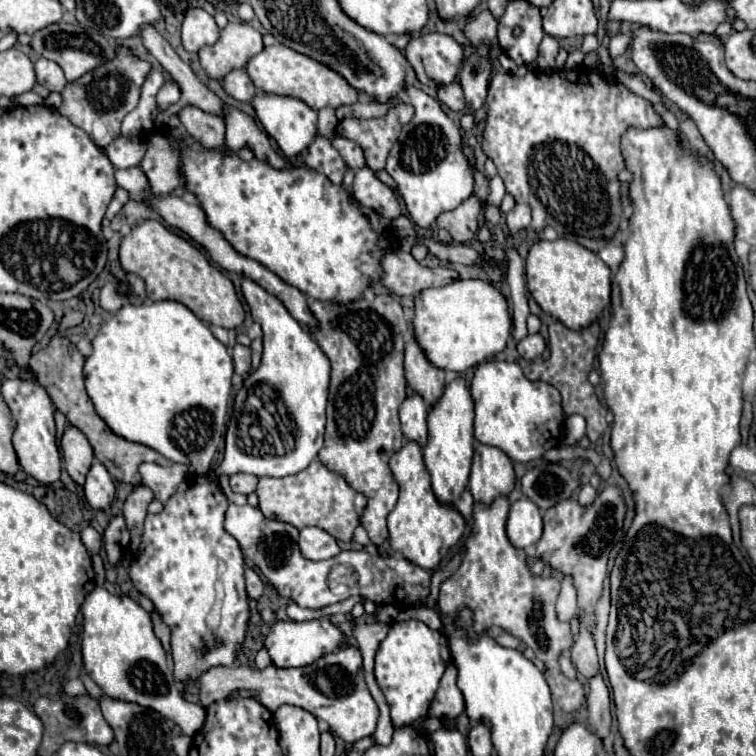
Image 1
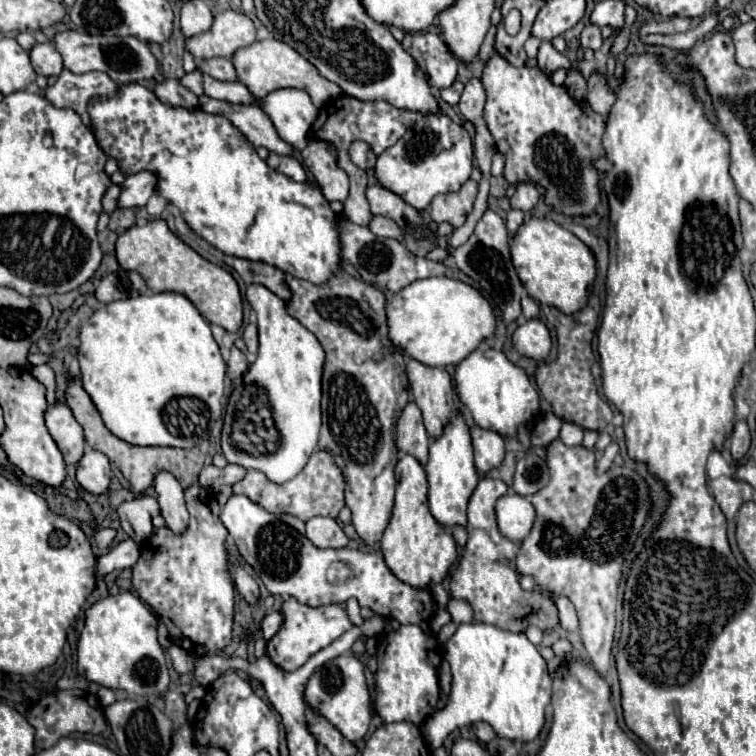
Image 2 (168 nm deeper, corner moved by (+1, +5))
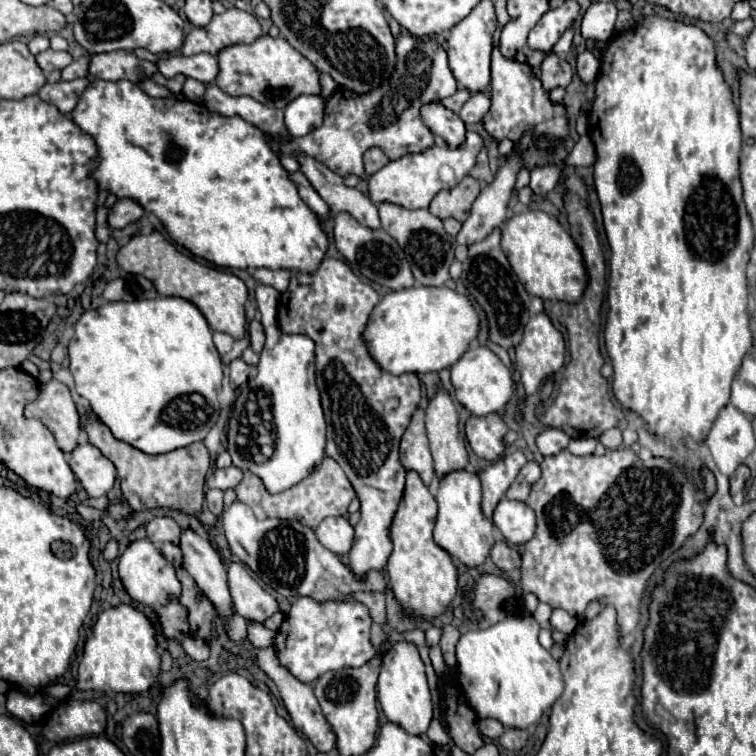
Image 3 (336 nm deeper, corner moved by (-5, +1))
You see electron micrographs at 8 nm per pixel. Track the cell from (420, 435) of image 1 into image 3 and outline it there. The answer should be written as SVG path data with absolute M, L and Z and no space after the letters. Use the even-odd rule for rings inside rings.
M417 408L411 418L411 424L407 426L407 430L401 438L401 464L407 470L419 472L423 482L429 486L435 476L435 468L433 468L433 456L429 452L423 418L425 418L425 412L421 408Z

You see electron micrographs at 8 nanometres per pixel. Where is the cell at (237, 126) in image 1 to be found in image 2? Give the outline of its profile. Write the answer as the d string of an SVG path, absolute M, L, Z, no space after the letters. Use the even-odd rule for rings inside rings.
M271 152L269 158L267 158L267 164L269 164L273 170L279 168L277 172L285 174L287 178L291 178L291 180L295 180L295 182L305 182L305 180L307 180L303 166L301 166L295 158L291 158L291 156L277 156L277 154Z

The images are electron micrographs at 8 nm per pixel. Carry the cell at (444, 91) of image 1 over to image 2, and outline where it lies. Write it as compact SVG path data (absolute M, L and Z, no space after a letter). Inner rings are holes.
M453 82L453 86L451 86L451 88L441 90L441 94L439 94L439 96L441 96L447 104L455 106L455 104L459 102L459 98L461 98L461 92L463 92L463 84L461 84L461 82Z

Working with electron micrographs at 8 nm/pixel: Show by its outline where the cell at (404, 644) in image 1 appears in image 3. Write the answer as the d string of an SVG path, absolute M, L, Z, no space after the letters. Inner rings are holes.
M401 640L391 650L387 650L381 656L381 660L383 660L383 666L381 666L379 684L377 684L377 696L379 696L383 714L387 716L389 722L399 724L409 734L425 734L433 716L433 702L431 702L433 698L427 684L425 662L421 660L417 646L413 642Z

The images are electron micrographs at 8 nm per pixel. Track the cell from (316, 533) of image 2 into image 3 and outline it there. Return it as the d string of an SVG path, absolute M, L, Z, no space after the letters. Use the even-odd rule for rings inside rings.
M325 518L317 528L315 528L317 540L335 552L337 556L343 556L351 550L353 544L353 528L345 518Z

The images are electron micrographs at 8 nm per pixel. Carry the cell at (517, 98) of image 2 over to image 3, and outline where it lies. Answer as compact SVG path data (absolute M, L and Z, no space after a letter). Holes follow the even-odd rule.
M493 48L491 56L491 100L493 104L483 118L483 126L495 140L509 138L513 144L519 144L527 130L533 130L533 136L545 142L563 140L569 134L567 108L551 102L541 80L533 76L527 64L505 58L499 48Z

